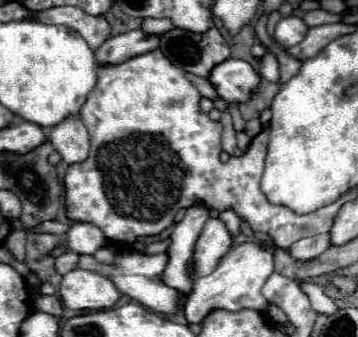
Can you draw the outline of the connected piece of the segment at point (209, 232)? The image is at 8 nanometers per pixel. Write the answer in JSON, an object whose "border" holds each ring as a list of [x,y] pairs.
{"border":[[[210,217],[194,247],[196,277],[212,273],[218,261],[230,251],[230,247],[232,247],[232,235],[228,233],[226,223],[218,217]]]}

